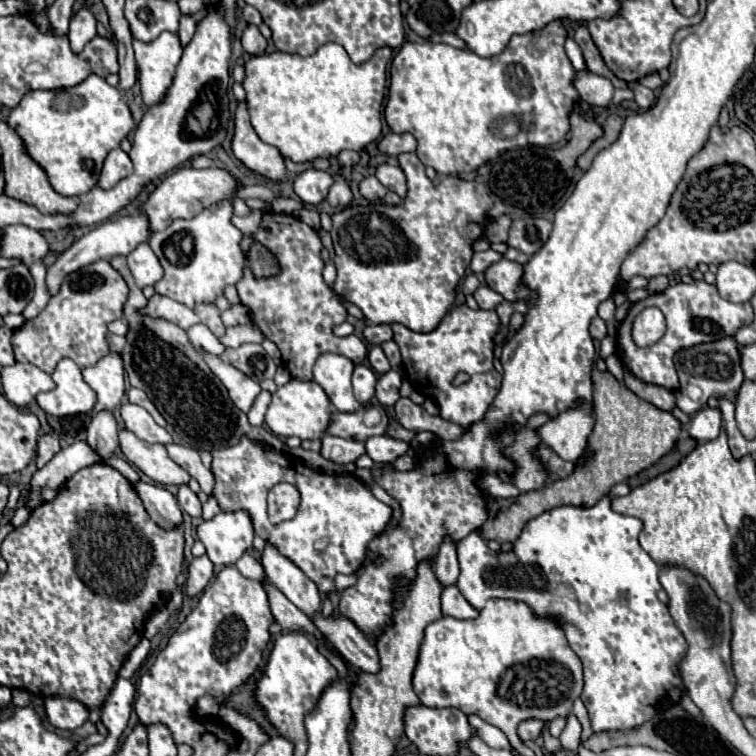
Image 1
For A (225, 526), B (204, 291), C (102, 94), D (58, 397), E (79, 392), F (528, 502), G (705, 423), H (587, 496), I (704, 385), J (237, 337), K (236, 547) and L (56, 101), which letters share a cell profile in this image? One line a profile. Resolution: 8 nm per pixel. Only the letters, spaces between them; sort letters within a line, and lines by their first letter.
A K
B
C L
D E
F H
G
I
J

